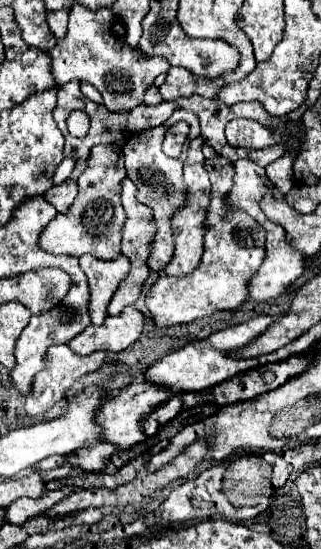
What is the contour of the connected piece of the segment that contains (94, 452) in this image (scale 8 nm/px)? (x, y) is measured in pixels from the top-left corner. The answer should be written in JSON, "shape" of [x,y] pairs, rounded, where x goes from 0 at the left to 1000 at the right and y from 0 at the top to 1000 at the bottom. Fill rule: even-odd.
{"shape":[[[293,807],[287,814],[262,814],[262,818],[243,818],[231,821],[224,829],[212,832],[181,832],[181,847],[231,847],[231,851],[249,851],[262,858],[318,858],[330,847],[336,847],[336,836],[343,829],[368,821],[361,814],[349,814],[343,807]]]}

